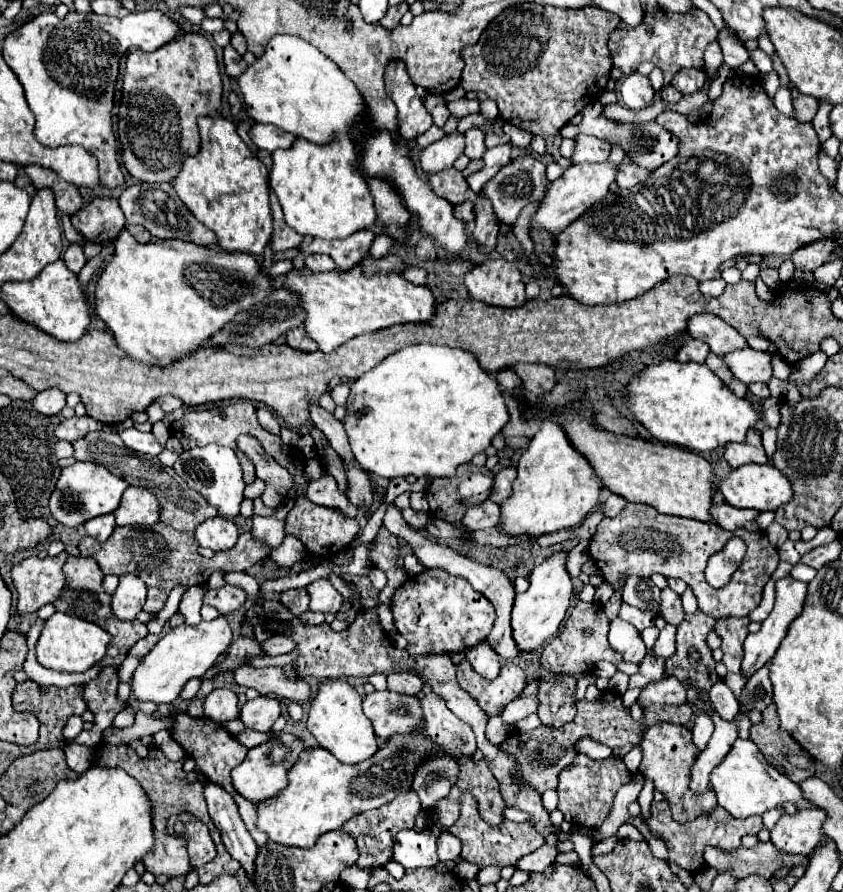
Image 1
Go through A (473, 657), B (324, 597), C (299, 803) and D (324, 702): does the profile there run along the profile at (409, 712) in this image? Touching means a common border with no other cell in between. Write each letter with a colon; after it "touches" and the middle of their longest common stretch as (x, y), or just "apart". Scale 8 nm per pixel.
A: apart
B: apart
C: touches (414, 731)
D: touches (370, 722)

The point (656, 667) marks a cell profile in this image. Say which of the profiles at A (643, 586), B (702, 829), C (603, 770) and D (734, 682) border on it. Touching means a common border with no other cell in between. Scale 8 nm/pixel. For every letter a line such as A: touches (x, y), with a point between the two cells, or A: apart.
A: apart
B: apart
C: apart
D: apart

